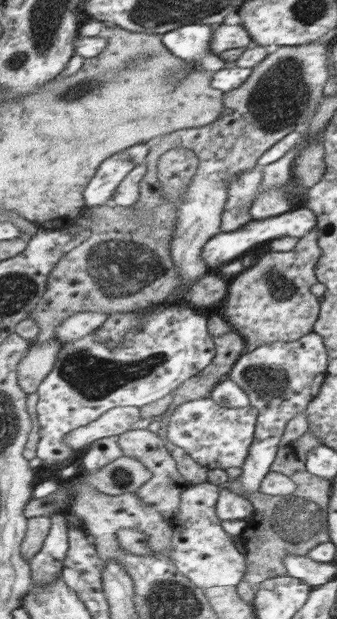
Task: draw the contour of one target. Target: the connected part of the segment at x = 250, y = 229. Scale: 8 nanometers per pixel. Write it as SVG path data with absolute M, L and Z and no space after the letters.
M296 209L296 211L288 211L280 217L272 217L268 221L250 221L244 227L240 227L238 231L232 233L218 233L218 237L212 237L206 247L202 249L202 265L208 269L208 273L216 273L222 265L240 259L242 255L250 253L254 245L266 243L266 241L274 241L274 239L282 239L282 237L292 237L292 239L302 239L308 233L316 233L314 229L318 227L318 219L316 213L310 209Z

